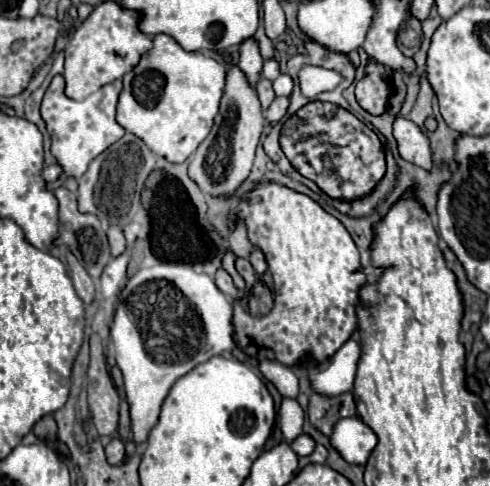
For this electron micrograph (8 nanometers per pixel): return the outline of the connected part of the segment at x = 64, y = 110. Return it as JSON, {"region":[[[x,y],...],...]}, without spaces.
{"region":[[[62,76],[52,78],[52,82],[44,94],[40,112],[46,122],[48,134],[52,138],[52,154],[62,168],[62,176],[54,182],[54,186],[64,184],[64,180],[70,176],[80,178],[86,172],[88,164],[98,154],[102,154],[108,146],[112,146],[116,140],[120,140],[124,136],[126,130],[116,122],[116,104],[118,104],[120,92],[122,92],[122,80],[114,80],[106,86],[102,86],[100,90],[92,92],[88,98],[78,102],[64,94]]]}

